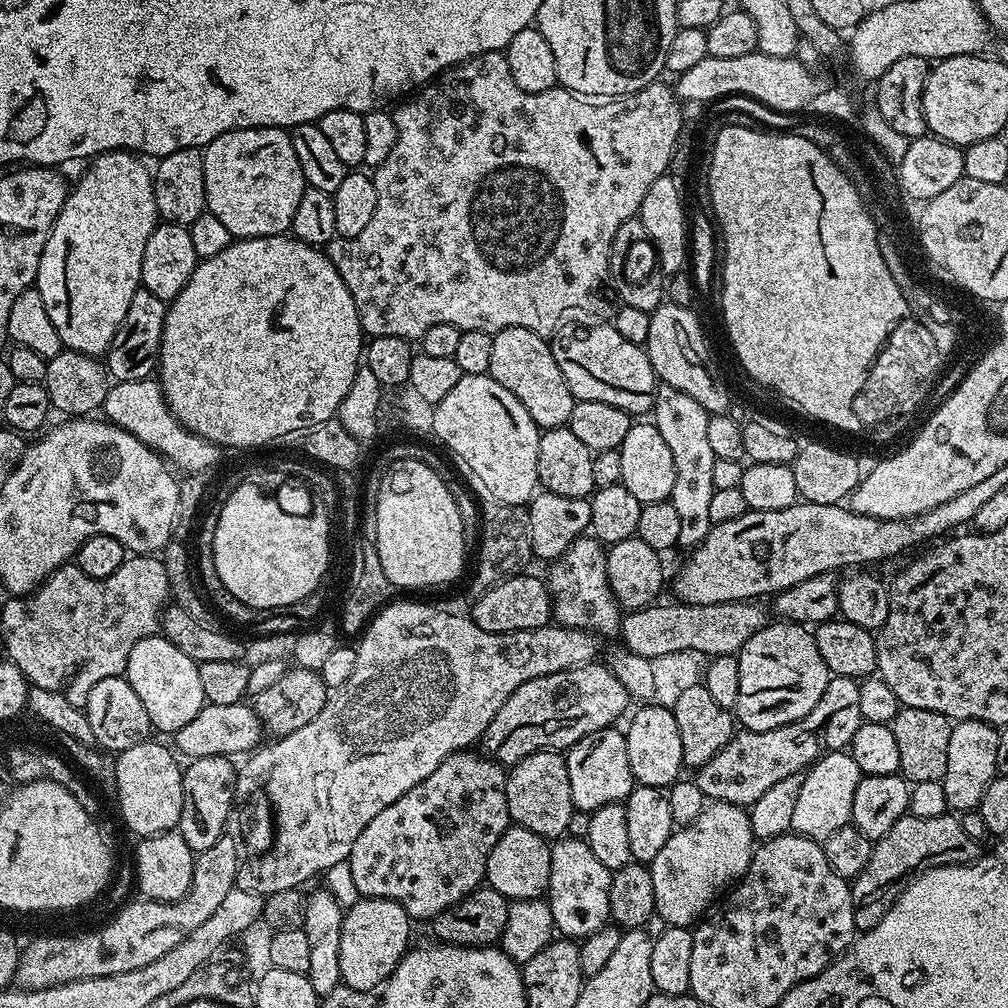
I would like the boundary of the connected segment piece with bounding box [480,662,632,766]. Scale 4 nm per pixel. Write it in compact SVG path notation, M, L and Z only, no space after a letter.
M600 662L584 664L570 670L556 671L550 675L524 682L510 694L510 698L499 707L497 714L481 737L483 751L491 758L505 766L516 764L524 757L540 751L563 751L577 744L588 734L596 730L613 727L616 721L631 703L631 696L622 682L618 681L611 667L600 665Z

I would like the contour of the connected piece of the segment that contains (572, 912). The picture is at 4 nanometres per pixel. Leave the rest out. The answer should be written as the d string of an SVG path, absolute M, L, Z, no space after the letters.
M560 838L551 845L550 882L546 899L554 914L556 932L577 942L594 934L610 920L610 882L613 869L602 866L587 839Z

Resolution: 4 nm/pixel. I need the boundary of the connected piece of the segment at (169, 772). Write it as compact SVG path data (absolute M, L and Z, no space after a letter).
M152 738L143 740L138 746L130 746L115 757L117 790L114 800L120 803L120 816L136 838L173 831L179 825L182 814L184 773L182 764L179 764L181 761L169 745L168 749L166 745L155 744L154 741Z

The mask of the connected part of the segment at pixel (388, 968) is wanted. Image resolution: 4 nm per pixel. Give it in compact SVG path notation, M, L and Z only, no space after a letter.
M369 896L348 906L342 922L342 946L338 949L342 983L354 990L376 992L391 976L404 953L409 951L411 926L406 910L393 900Z

